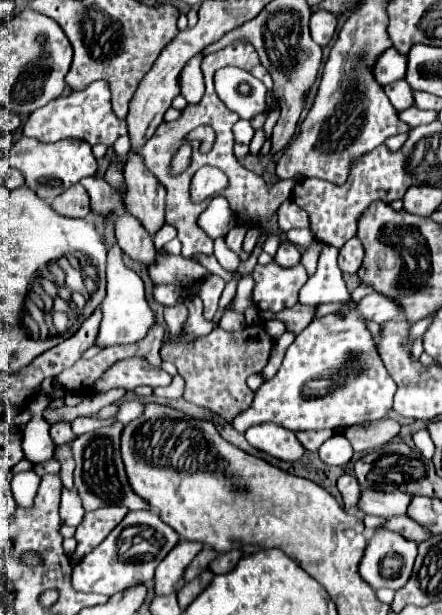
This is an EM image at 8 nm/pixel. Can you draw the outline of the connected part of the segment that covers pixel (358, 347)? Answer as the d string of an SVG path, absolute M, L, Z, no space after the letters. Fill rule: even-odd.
M372 293L358 303L356 311L346 313L344 317L326 315L314 319L288 347L284 361L278 373L264 381L256 391L250 409L232 421L232 427L240 433L246 433L250 427L260 423L276 423L290 431L316 431L316 429L338 429L350 427L362 421L374 421L386 417L392 409L392 397L396 393L396 383L382 365L372 335L364 327L362 319L372 319L384 323L388 319L402 317L400 305L382 295ZM336 375L336 385L326 395L306 395L306 383L312 379L328 379Z

